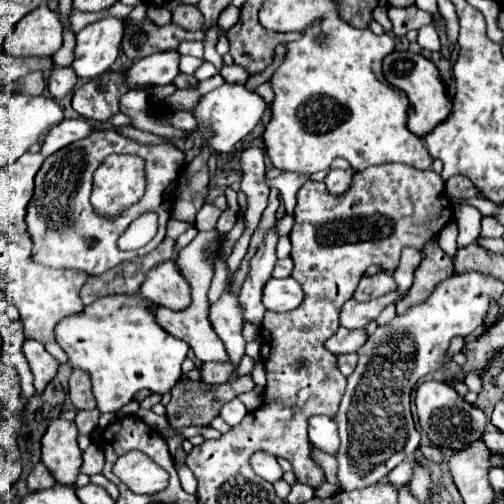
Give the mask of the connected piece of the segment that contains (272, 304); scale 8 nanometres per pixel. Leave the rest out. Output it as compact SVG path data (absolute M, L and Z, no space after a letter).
M270 278L264 286L262 304L272 312L290 312L300 306L304 292L294 278Z

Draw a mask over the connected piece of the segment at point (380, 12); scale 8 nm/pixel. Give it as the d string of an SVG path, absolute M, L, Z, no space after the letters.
M376 6L374 12L372 12L372 16L374 16L374 20L376 20L378 24L382 24L382 28L384 28L386 32L392 30L392 22L390 22L390 18L388 18L388 8L380 8L380 6Z

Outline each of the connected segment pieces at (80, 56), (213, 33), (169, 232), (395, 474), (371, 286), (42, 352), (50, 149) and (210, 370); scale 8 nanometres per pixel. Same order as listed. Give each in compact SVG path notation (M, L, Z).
M118 18L98 20L76 34L74 62L78 78L96 78L104 74L120 52L120 42L124 36L124 22Z
M218 24L210 26L206 30L206 36L204 36L204 58L208 62L212 62L218 70L222 68L222 56L216 52L216 42L218 42L218 36L220 36L220 28Z
M171 218L168 221L166 227L166 237L172 238L173 240L177 240L177 238L182 233L184 233L185 231L192 227L195 227L195 225Z
M408 460L404 464L400 464L398 468L394 468L390 474L388 474L388 482L394 484L394 486L400 486L400 484L406 484L408 476L412 476L412 468L414 468L414 460Z
M380 272L374 276L362 276L360 284L354 292L354 300L360 300L360 302L372 300L372 298L378 298L378 296L392 292L394 288L396 288L396 282L388 272Z
M26 340L24 342L24 356L28 360L30 372L34 376L34 388L36 394L42 394L44 388L52 382L52 378L56 376L58 370L58 362L46 352L44 344L36 342L36 340Z
M84 118L62 120L60 124L56 124L56 126L48 132L48 136L46 136L44 144L42 144L40 154L42 154L42 156L50 156L50 154L54 154L56 150L60 150L60 148L64 148L64 146L68 146L68 144L72 144L72 142L78 142L78 140L88 138L88 136L92 134L92 130L94 130L94 128L92 128Z
M206 362L200 366L200 376L202 382L206 384L224 384L230 380L234 368L228 368L228 364L216 364L216 362Z

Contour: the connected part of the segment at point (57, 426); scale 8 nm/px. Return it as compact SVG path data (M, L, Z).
M54 418L42 438L42 462L60 484L74 484L82 464L78 448L78 426L74 420Z

